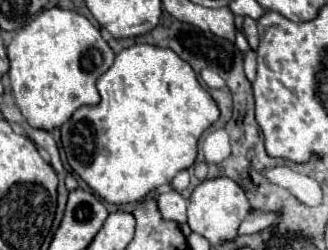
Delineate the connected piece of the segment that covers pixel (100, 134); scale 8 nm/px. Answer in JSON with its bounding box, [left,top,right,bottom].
[61,44,219,204]

